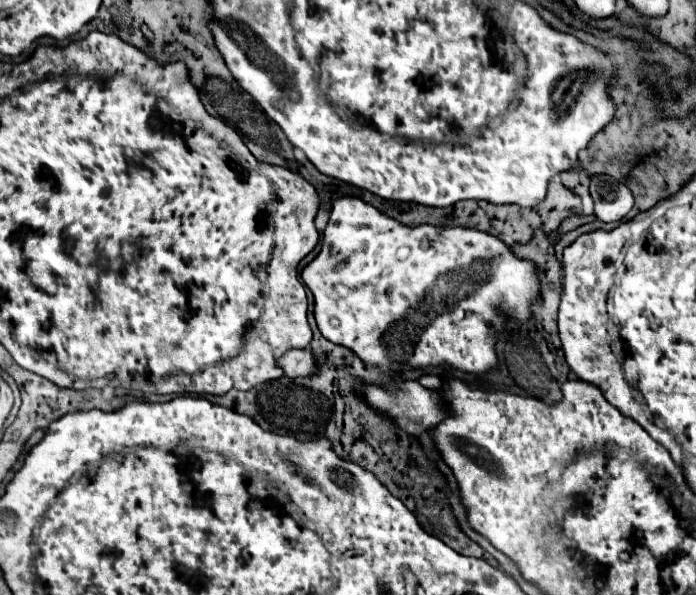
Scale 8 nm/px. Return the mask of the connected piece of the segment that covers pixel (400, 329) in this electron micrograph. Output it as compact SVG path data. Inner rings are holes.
M340 197L334 201L330 221L324 229L320 253L302 269L302 281L314 295L314 317L316 317L318 329L324 335L324 339L350 349L364 363L366 369L380 369L380 371L390 369L394 375L400 375L400 377L406 371L416 371L416 369L426 369L426 367L452 367L452 369L472 375L476 381L484 381L486 375L490 375L492 371L498 369L496 341L498 341L498 337L508 333L504 319L512 317L518 321L528 321L534 317L534 307L542 303L538 265L532 263L530 259L516 257L512 247L508 247L502 241L502 237L492 235L488 231L470 229L470 227L432 227L432 225L410 227L410 225L404 225L404 223L388 217L386 213L378 211L376 207L362 201L360 197Z

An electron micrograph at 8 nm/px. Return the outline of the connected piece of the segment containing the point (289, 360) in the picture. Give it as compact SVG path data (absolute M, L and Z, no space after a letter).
M292 349L280 359L280 367L288 377L304 377L314 371L314 355L308 349Z

